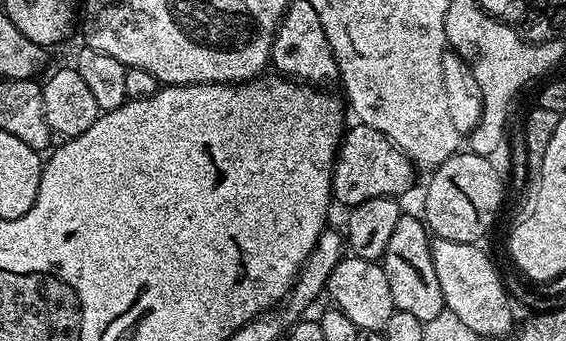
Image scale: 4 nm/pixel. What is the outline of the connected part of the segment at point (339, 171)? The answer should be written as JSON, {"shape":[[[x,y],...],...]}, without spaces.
{"shape":[[[357,123],[344,132],[333,164],[333,199],[352,209],[372,198],[401,197],[413,183],[415,165],[379,129]]]}

